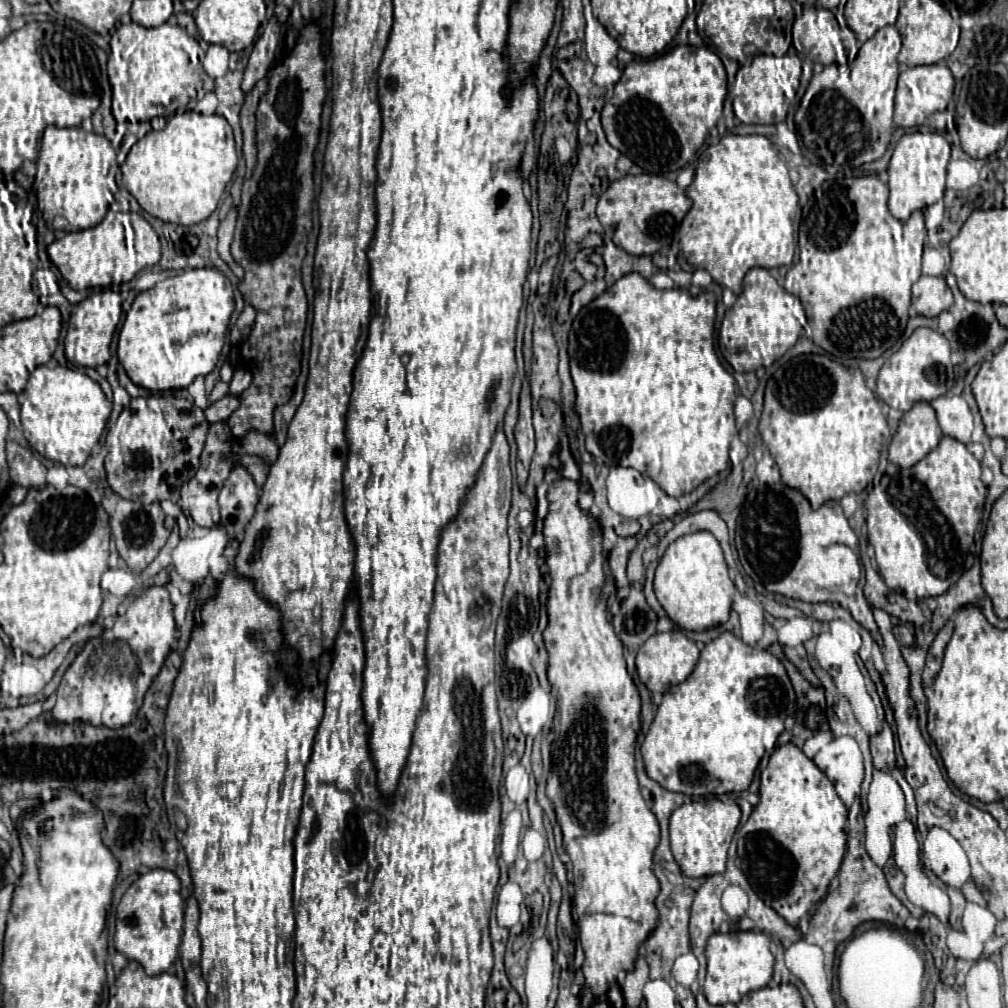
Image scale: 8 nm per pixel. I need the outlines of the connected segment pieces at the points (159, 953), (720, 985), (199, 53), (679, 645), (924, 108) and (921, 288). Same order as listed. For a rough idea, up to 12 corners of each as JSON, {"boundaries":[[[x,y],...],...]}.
{"boundaries":[[[149,870],[117,906],[115,948],[149,976],[179,954],[185,902]],[[761,930],[707,942],[709,1004],[737,1004],[773,974]],[[176,22],[121,24],[107,62],[116,122],[185,112],[207,79]],[[679,630],[653,634],[637,652],[639,680],[665,692],[699,658]],[[945,64],[899,74],[895,124],[921,126],[953,98]],[[921,276],[913,284],[913,306],[935,318],[953,304],[943,276]]]}

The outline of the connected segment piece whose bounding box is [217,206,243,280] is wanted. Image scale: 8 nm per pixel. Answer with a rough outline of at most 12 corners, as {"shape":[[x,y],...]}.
{"shape":[[237,206],[231,208],[219,226],[219,256],[241,280],[243,270],[229,254]]}

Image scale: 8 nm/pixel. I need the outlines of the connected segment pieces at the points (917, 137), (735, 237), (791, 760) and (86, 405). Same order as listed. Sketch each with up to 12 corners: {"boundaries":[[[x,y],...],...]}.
{"boundaries":[[[911,132],[889,162],[889,212],[943,198],[951,144]],[[723,136],[681,252],[739,296],[795,254],[797,192],[765,136]],[[793,742],[761,772],[737,854],[789,924],[847,844],[847,808]],[[37,366],[19,400],[30,448],[85,464],[111,414],[101,386]]]}

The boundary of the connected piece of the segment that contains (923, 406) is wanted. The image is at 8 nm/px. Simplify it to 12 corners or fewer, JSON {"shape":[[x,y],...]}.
{"shape":[[917,402],[899,420],[889,462],[915,466],[937,446],[935,410]]}

